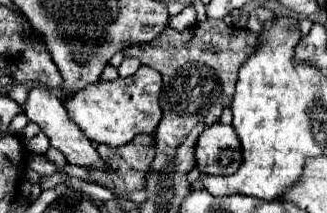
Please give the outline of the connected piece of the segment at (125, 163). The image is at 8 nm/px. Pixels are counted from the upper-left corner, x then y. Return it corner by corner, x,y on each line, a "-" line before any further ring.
137,135
125,147
97,145
97,153
107,163
107,171
87,167
89,179
115,195
127,195
145,189
145,179
151,173
151,159
155,157
153,135

